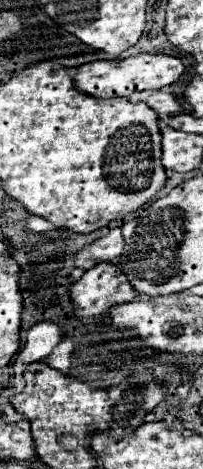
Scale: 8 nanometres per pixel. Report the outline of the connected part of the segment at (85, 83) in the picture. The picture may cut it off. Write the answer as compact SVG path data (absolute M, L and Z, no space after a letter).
M138 53L138 55L130 55L122 61L92 61L92 63L86 63L78 69L78 73L74 77L74 83L80 91L84 91L92 97L108 99L108 97L128 97L134 91L142 91L142 89L162 89L162 87L178 81L178 77L182 73L184 73L184 65L178 57Z

